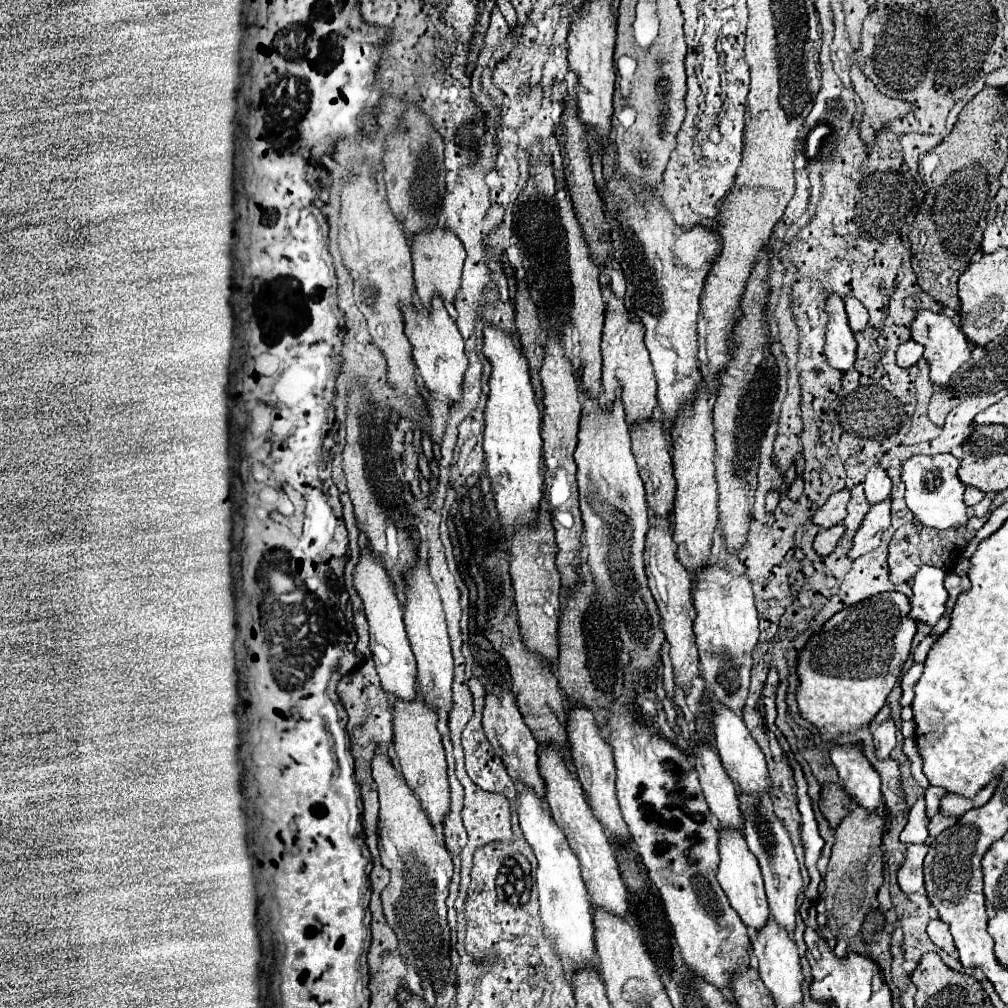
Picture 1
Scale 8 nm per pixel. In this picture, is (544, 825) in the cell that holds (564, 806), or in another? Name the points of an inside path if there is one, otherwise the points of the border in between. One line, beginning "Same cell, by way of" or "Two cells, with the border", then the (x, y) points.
Two cells, with the border (545, 797), (554, 820), (557, 821), (558, 826), (565, 832), (572, 852), (576, 854), (580, 861), (581, 875), (588, 892)

